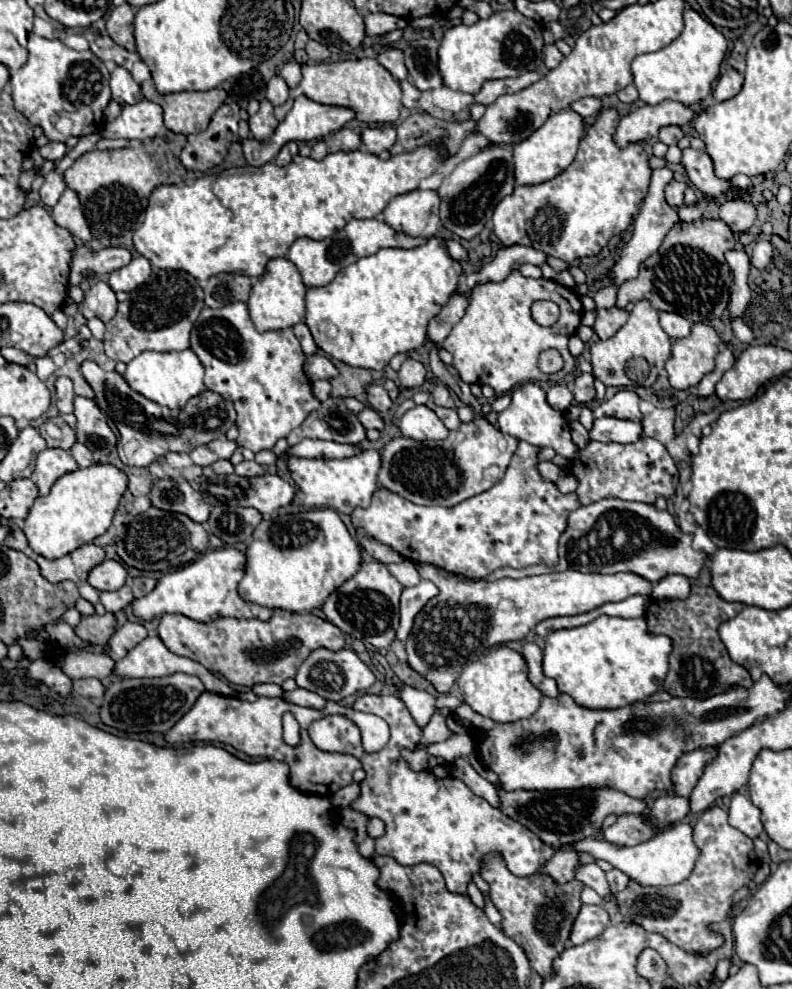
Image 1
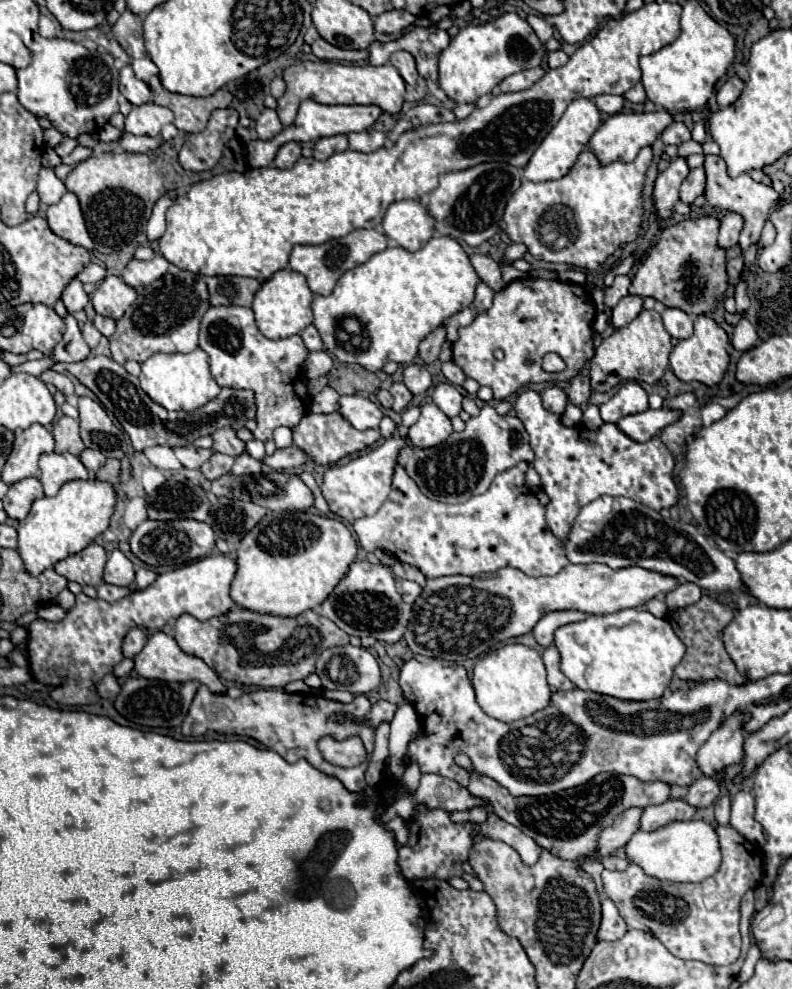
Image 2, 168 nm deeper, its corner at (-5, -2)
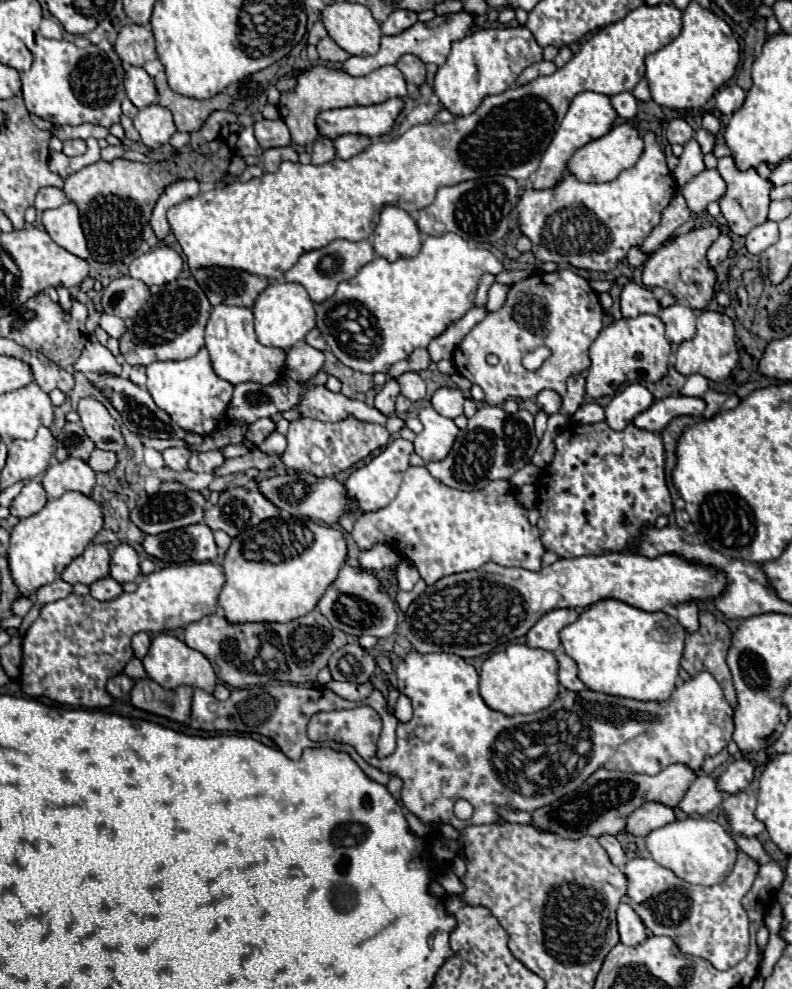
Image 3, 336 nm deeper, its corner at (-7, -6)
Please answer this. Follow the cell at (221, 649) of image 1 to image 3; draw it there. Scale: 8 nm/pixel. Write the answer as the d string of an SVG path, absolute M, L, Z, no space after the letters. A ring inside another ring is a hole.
M222 609L184 627L184 643L200 651L214 667L220 681L230 687L266 685L270 681L304 685L316 679L330 655L346 645L346 635L332 627L318 611L290 623L230 623Z

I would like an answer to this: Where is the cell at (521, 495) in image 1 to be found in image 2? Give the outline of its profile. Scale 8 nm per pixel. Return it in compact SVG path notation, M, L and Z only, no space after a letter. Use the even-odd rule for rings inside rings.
M526 463L498 473L486 493L466 503L450 505L426 497L400 465L392 477L392 491L372 517L352 523L364 551L386 549L402 563L414 565L426 579L444 575L480 575L500 567L516 567L526 575L556 575L568 559L558 539L548 531L544 507L526 487Z

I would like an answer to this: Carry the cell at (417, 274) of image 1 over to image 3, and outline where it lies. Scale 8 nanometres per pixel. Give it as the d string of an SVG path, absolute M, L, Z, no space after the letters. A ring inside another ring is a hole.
M454 233L426 237L416 257L396 259L394 263L376 257L364 265L358 275L342 281L332 299L316 305L316 323L330 351L346 367L370 375L378 371L386 373L396 361L406 359L416 347L428 347L428 343L438 337L448 323L462 319L474 305L480 275L498 275L500 271L504 271L504 265L490 251L472 249ZM346 303L358 303L374 317L374 323L362 323L362 341L354 341L350 333L338 329L340 325L334 323L334 315L338 311L334 307Z

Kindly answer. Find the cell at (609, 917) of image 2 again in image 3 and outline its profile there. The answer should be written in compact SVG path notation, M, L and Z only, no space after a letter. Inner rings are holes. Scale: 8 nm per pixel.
M620 903L616 915L618 915L620 943L638 945L638 943L642 943L648 937L644 923L638 919L638 915L632 911L632 907L628 903Z

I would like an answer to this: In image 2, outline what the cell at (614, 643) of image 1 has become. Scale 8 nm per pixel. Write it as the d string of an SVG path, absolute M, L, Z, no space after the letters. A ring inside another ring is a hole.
M620 609L608 615L588 615L584 621L562 625L554 633L554 645L562 657L562 673L576 687L628 701L648 701L662 697L674 675L674 667L680 663L686 651L686 645L674 633L672 623L668 619L654 617L646 609Z

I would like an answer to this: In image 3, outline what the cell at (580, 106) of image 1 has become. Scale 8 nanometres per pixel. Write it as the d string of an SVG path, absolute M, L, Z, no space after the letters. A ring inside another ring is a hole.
M618 93L618 95L610 97L610 103L612 103L614 111L618 113L618 117L622 117L622 119L632 119L636 115L638 101L634 99L632 93Z

